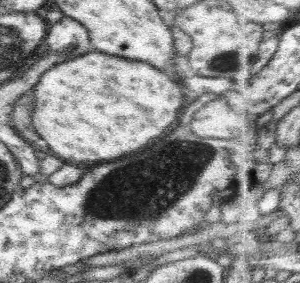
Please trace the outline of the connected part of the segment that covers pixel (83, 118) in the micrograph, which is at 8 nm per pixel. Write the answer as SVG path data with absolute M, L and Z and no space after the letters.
M89 50L89 54L85 54L85 56L79 56L79 58L75 58L75 60L69 60L69 62L63 62L63 64L57 64L57 66L53 66L47 69L47 72L45 72L40 77L39 82L37 82L37 85L35 85L33 88L35 101L33 101L33 113L31 113L31 121L33 123L36 134L42 140L45 140L45 142L47 142L47 146L51 148L51 152L53 152L55 156L63 158L65 162L81 162L81 164L85 166L83 162L103 162L103 160L115 160L115 158L119 158L119 156L123 156L123 154L127 154L127 152L133 152L133 150L137 150L137 148L143 148L143 146L145 146L145 144L149 144L149 142L151 142L153 138L159 138L161 134L165 134L165 132L167 132L167 130L171 128L171 124L173 124L173 122L177 121L177 116L181 116L181 112L186 106L187 99L184 94L184 89L179 88L179 86L177 86L177 82L179 82L179 80L175 80L175 77L167 73L159 72L157 68L153 67L152 65L146 64L145 62L139 62L139 60L123 60L123 58L119 58L119 56L107 56L107 54L101 54L101 52Z

